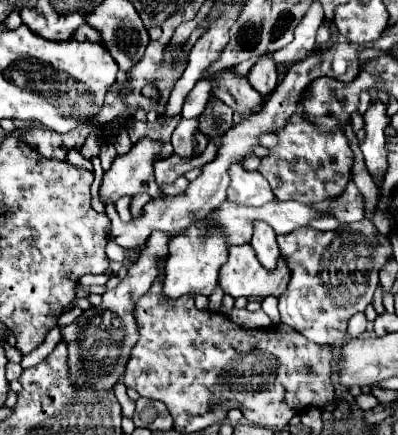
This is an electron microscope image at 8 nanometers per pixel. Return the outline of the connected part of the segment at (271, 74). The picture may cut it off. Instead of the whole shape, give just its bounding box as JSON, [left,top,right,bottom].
[249,58,277,96]

